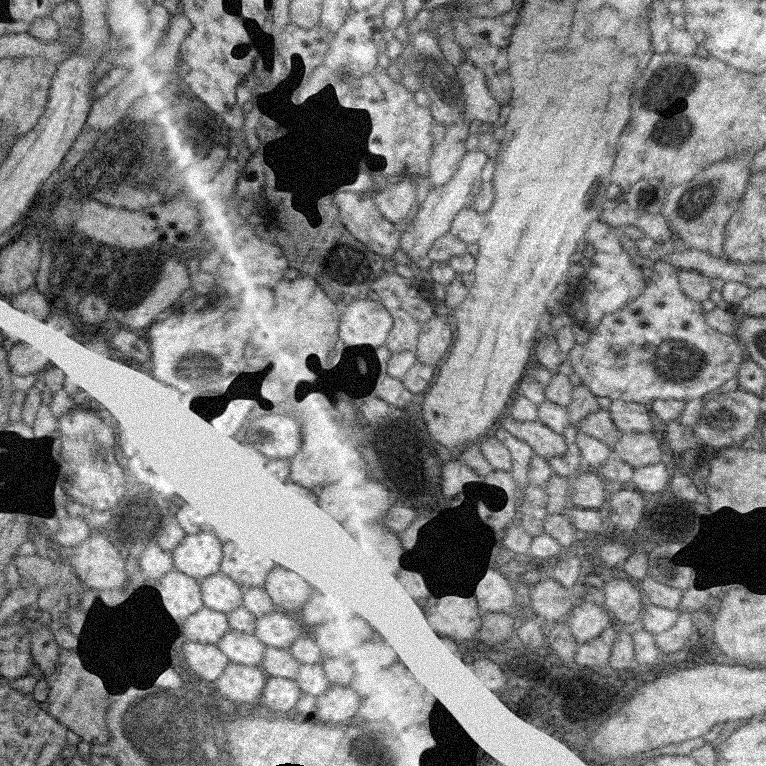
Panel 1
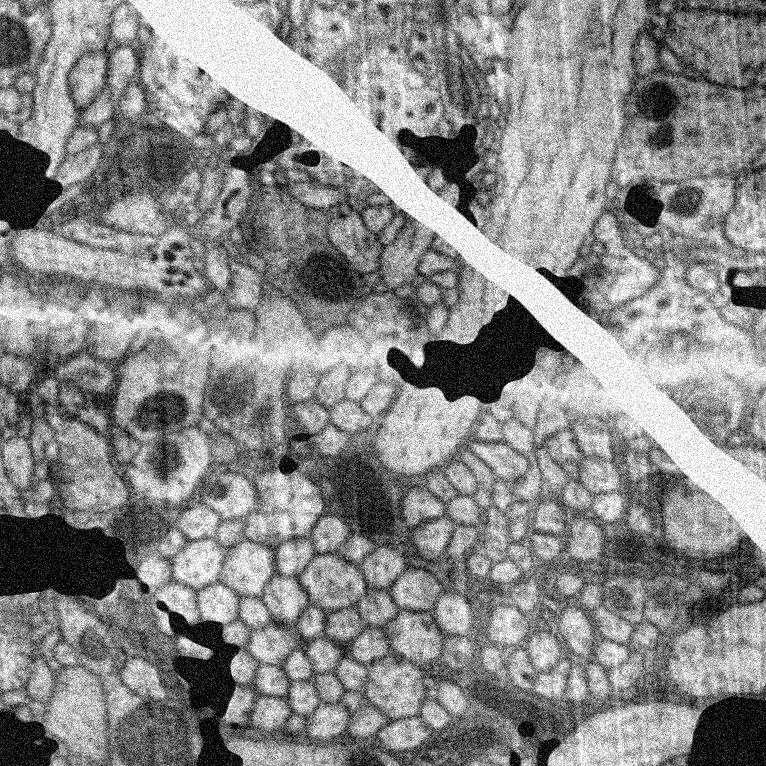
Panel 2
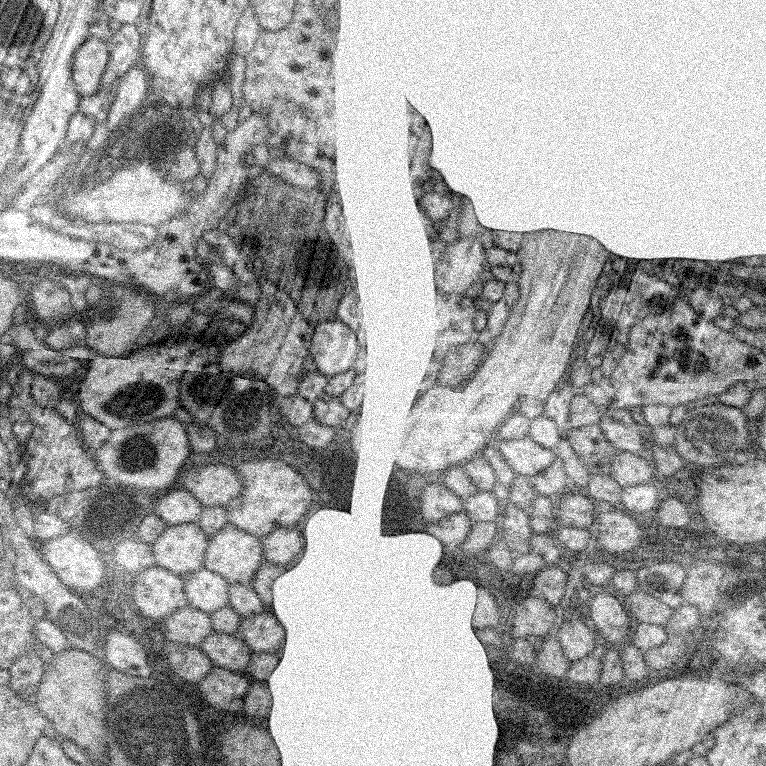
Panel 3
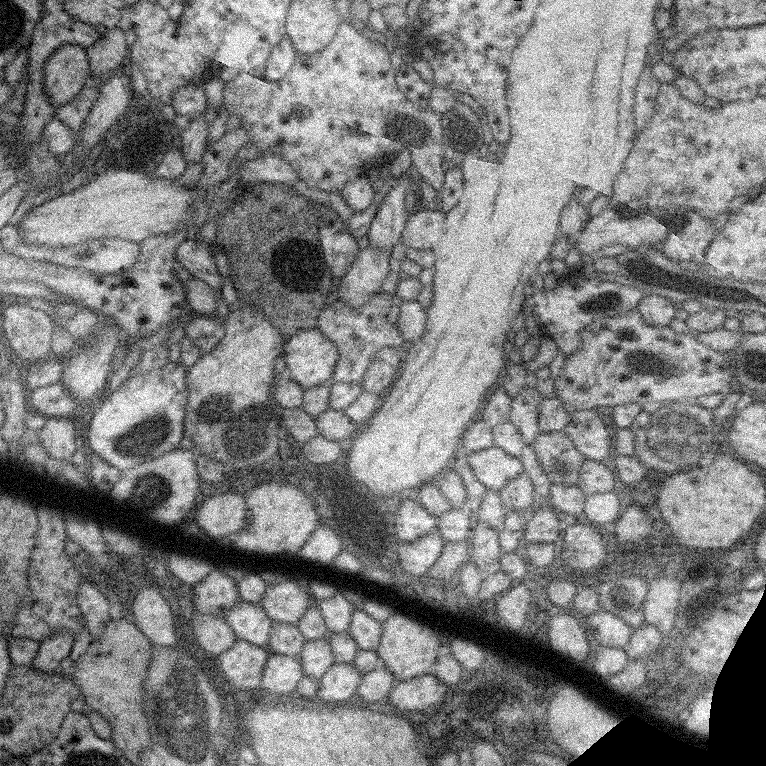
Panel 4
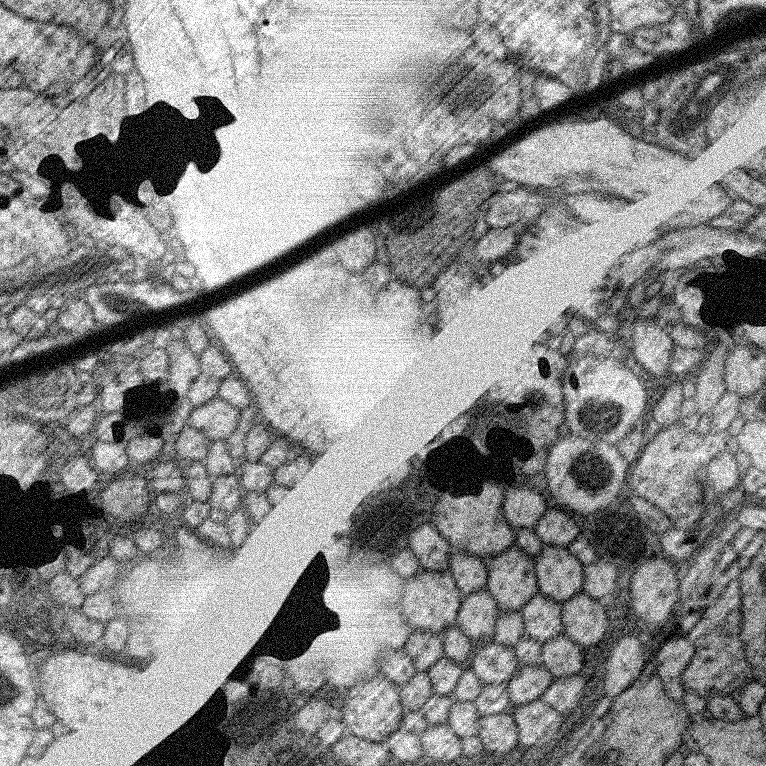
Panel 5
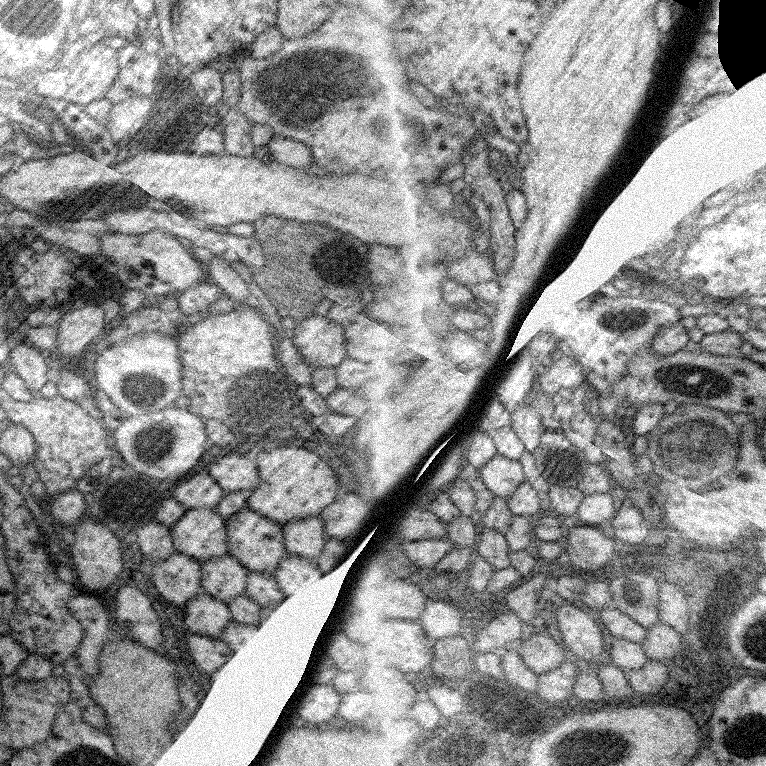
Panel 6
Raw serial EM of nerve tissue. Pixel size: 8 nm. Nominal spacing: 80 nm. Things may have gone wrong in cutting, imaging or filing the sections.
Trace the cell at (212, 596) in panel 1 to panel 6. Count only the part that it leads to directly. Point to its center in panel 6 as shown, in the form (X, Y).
(225, 576)

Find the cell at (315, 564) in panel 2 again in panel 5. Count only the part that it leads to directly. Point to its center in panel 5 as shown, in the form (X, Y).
(430, 602)

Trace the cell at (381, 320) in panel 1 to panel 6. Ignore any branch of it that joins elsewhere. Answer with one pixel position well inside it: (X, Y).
(318, 338)

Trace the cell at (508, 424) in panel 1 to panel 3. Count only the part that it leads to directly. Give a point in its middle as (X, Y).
(529, 459)

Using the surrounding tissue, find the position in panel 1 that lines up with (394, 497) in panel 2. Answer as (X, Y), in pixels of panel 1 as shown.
(434, 475)

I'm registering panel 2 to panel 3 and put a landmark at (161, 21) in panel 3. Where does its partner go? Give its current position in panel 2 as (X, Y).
(160, 47)

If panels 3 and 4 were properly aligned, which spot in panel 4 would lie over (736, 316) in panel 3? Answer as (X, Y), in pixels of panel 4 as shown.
(688, 316)

